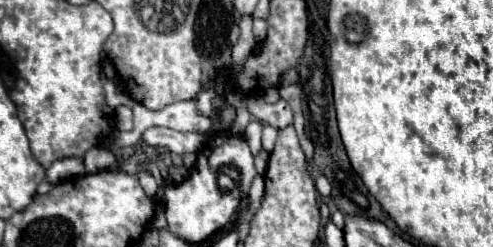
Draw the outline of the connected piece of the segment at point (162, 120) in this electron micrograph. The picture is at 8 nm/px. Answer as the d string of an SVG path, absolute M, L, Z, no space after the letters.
M197 99L177 101L161 111L151 111L145 109L141 103L135 103L133 115L135 115L135 129L125 133L123 139L113 139L113 145L109 147L113 155L117 155L119 149L135 147L139 143L141 133L153 125L169 127L173 131L193 131L193 133L207 133L213 127L213 117L199 113Z

